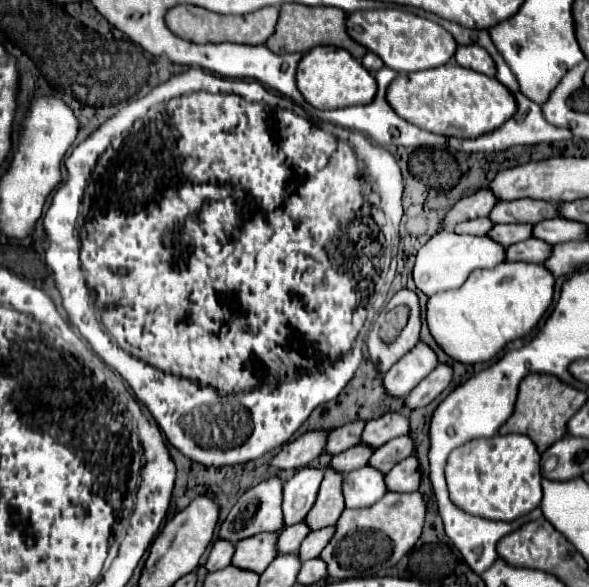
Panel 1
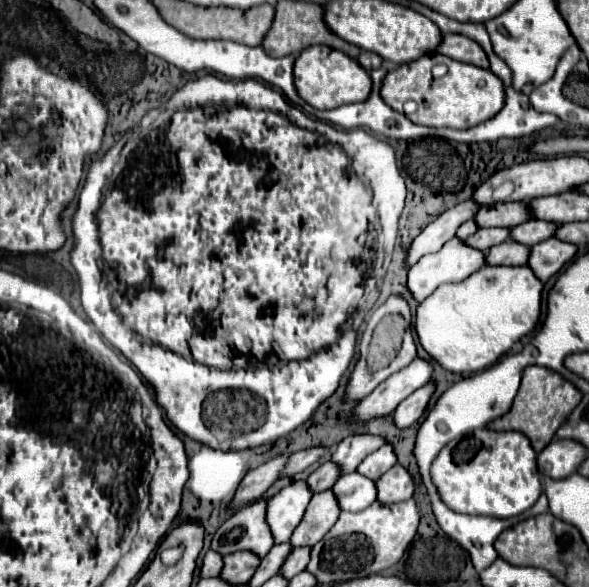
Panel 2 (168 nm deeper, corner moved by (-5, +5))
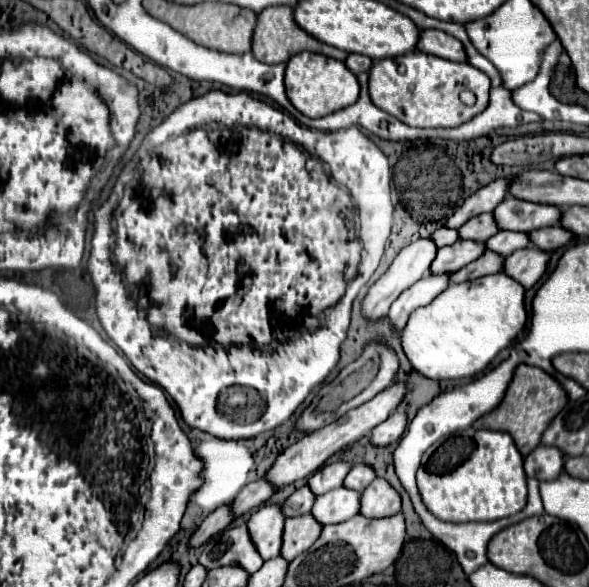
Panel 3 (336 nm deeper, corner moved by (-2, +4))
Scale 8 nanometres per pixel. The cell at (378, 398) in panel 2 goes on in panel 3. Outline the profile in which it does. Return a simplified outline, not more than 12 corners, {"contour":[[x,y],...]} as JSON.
{"contour":[[394,383],[284,449],[264,479],[280,491],[366,437],[400,405]]}

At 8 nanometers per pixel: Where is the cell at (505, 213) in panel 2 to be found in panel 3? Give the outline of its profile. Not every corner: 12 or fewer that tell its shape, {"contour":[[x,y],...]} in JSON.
{"contour":[[492,213],[478,215],[458,229],[460,239],[484,243],[498,233]]}

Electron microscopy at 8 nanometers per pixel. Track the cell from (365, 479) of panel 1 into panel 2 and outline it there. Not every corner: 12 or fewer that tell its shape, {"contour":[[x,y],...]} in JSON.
{"contour":[[359,472],[343,474],[333,494],[345,512],[377,500],[377,484]]}

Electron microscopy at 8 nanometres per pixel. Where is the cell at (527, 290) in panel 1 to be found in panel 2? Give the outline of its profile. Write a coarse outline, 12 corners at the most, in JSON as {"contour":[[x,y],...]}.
{"contour":[[483,266],[417,308],[451,372],[491,366],[539,322],[529,266]]}

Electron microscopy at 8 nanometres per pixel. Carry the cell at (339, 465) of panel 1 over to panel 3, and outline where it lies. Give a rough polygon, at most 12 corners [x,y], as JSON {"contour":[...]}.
{"contour":[[308,485],[296,489],[284,503],[284,517],[310,513],[314,493]]}

